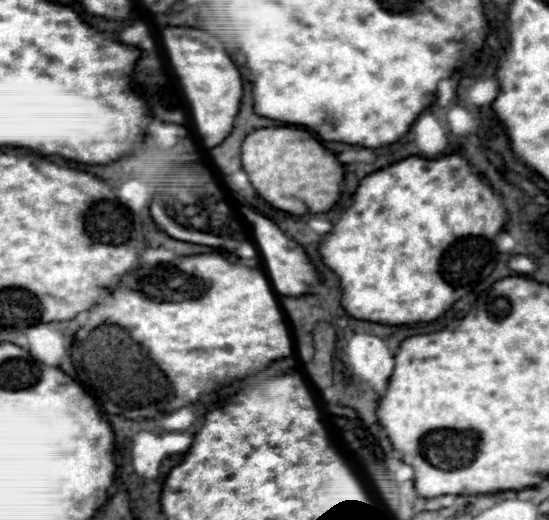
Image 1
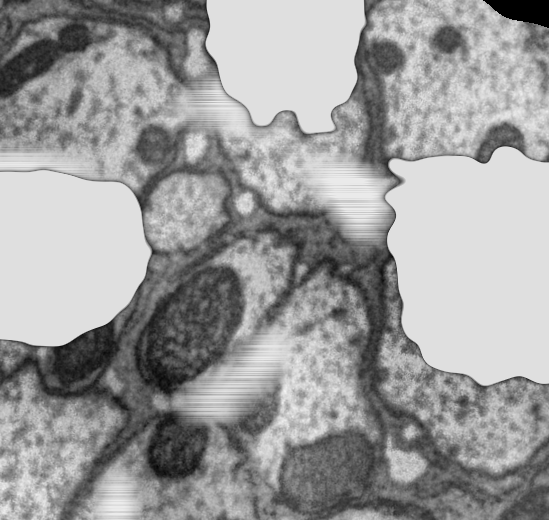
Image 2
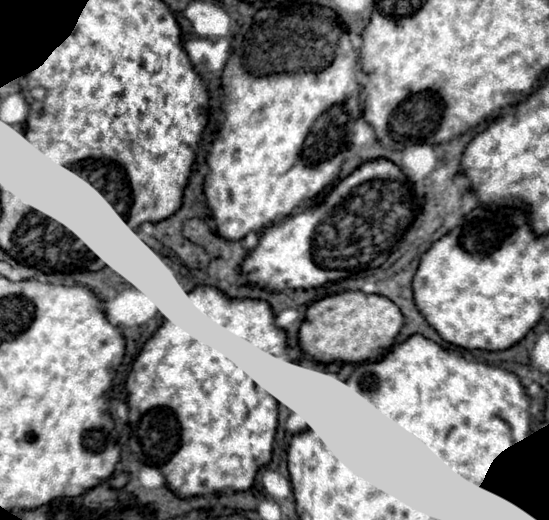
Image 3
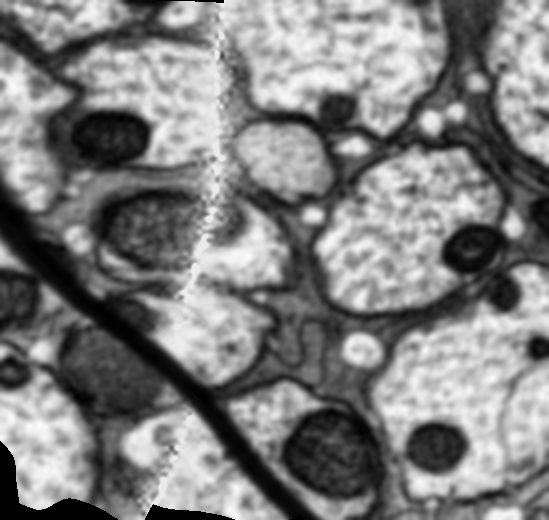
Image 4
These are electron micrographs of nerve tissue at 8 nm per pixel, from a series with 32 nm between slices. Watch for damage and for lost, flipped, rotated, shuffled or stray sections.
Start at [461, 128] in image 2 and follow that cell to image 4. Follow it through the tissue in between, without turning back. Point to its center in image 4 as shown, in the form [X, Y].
[478, 398]

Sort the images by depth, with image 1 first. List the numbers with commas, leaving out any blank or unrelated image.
1, 3, 4, 2

